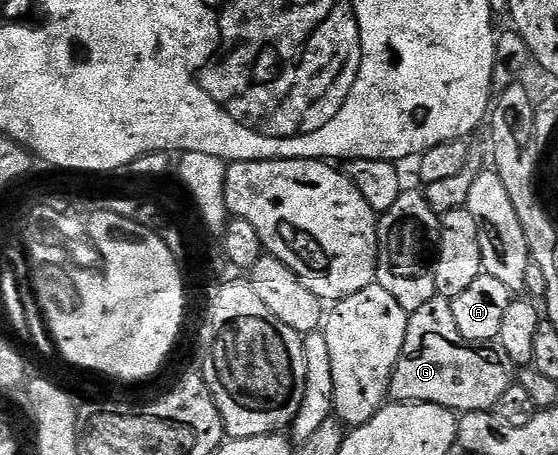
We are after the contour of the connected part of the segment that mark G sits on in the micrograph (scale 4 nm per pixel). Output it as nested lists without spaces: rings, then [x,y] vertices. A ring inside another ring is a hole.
[[[434,295],[428,305],[419,311],[409,312],[408,333],[404,337],[404,349],[390,377],[388,395],[395,403],[435,403],[455,413],[469,411],[493,412],[504,391],[515,382],[516,371],[510,359],[494,345],[478,346],[464,338],[456,329],[456,317],[452,317],[450,300]]]

